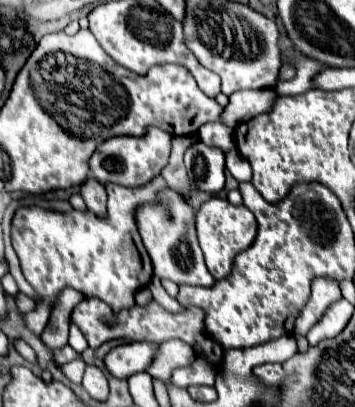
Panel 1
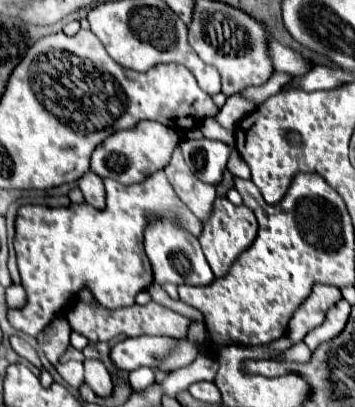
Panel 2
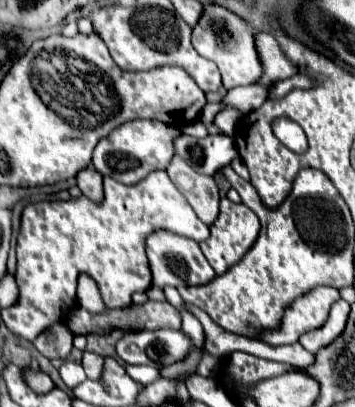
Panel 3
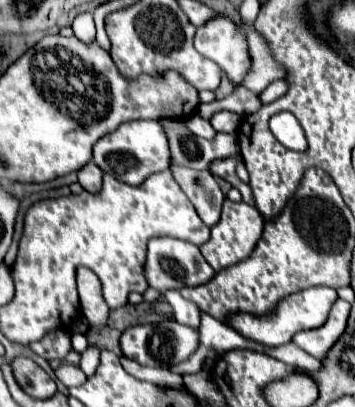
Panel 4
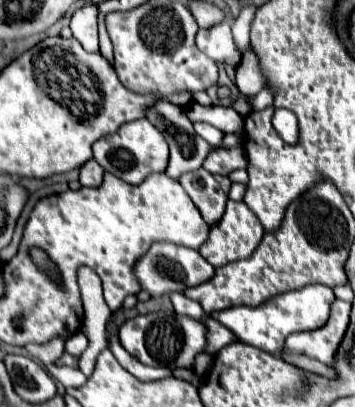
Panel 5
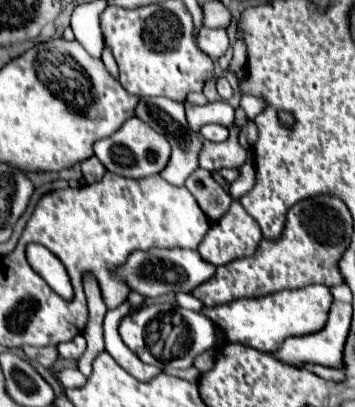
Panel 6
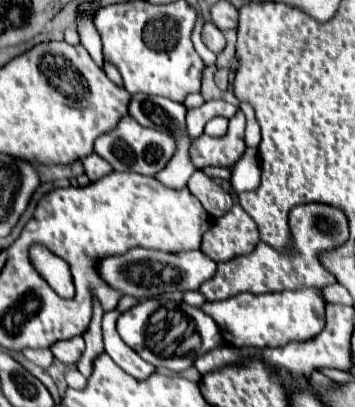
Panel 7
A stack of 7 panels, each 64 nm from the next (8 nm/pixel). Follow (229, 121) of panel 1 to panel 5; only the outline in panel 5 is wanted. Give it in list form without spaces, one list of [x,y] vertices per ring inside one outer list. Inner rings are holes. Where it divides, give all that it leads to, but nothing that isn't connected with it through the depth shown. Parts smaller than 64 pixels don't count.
[[[194,102],[186,114],[192,115],[193,123],[210,119],[210,124],[224,133],[239,133],[244,126],[240,114],[230,106],[201,106]]]

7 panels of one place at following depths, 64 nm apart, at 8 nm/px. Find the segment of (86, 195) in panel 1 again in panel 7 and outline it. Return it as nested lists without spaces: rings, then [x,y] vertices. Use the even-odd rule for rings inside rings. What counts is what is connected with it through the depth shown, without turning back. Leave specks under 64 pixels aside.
[[[90,154],[88,158],[82,160],[82,164],[84,164],[84,172],[90,178],[90,182],[96,182],[108,172],[112,172],[112,166],[106,160],[102,160],[98,154]]]

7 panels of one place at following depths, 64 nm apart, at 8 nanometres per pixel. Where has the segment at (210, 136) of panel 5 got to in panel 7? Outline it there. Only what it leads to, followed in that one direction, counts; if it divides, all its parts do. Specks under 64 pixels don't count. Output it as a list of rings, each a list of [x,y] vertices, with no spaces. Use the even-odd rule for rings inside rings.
[[[212,118],[212,120],[206,124],[204,132],[206,132],[208,136],[220,138],[220,136],[226,134],[226,128],[228,128],[228,120],[226,120],[226,118]]]

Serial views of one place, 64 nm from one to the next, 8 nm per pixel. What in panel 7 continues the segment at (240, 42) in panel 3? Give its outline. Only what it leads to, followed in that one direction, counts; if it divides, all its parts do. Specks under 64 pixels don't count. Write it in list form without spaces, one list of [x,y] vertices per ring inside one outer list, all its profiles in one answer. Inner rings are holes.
[[[210,22],[204,24],[204,30],[202,30],[202,42],[214,52],[214,54],[220,54],[226,46],[226,40],[224,40],[224,34]]]

